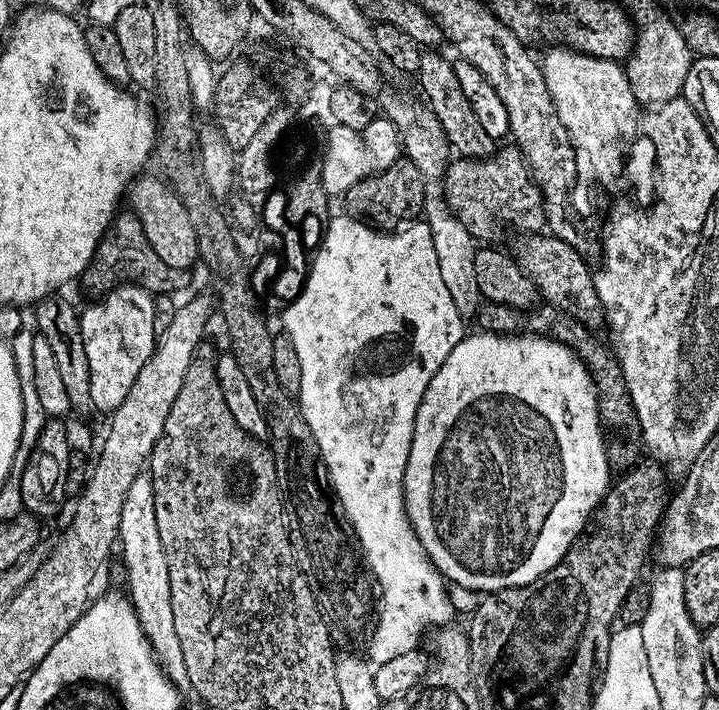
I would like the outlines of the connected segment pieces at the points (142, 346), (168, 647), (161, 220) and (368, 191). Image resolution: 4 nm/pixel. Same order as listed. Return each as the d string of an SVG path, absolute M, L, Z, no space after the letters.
M121 282L105 291L97 304L80 312L82 342L90 368L90 395L97 413L111 414L126 398L138 370L146 366L158 343L157 301L137 284Z
M141 474L134 478L134 482L130 482L130 490L126 490L126 502L122 502L120 515L118 548L124 551L124 568L128 571L126 592L152 647L152 654L169 682L181 690L187 689L186 661L182 659L182 645L178 643L178 634L174 630L174 609L170 607L170 566L166 566L166 550L162 550L162 537L158 534L158 522L154 518L151 475Z
M142 174L129 184L126 193L126 204L134 212L134 217L143 228L147 241L158 254L158 258L166 266L189 271L199 261L199 248L197 234L188 217L184 204L177 198L166 180L157 175Z
M401 158L396 164L377 173L377 176L365 176L344 192L343 211L353 220L362 220L377 230L396 230L415 221L424 210L424 179L418 166L407 158Z

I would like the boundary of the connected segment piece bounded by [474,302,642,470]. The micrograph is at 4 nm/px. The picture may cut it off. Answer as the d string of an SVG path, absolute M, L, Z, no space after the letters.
M484 302L476 310L474 323L481 332L543 334L566 345L578 359L584 361L596 384L596 397L600 403L600 426L606 437L609 465L613 469L627 470L637 463L636 455L639 454L640 448L642 449L640 441L642 435L640 423L636 420L636 407L630 402L630 394L626 390L620 362L616 359L613 349L607 343L604 345L596 337L599 335L593 329L578 322L578 318L574 318L574 314L566 314L566 310L558 310L554 305L543 302L537 303L529 309Z

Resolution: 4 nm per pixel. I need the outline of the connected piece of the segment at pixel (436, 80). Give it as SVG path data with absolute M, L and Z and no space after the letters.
M436 50L421 51L421 61L414 73L414 79L420 83L420 88L424 91L422 93L423 99L434 114L434 118L438 118L449 145L455 151L457 148L460 151L457 153L461 157L470 160L483 160L485 156L491 156L496 151L497 141L492 140L490 134L486 134L484 127L478 123L474 110L470 110L470 102L458 82L458 74L451 59L448 61L446 57L439 56Z

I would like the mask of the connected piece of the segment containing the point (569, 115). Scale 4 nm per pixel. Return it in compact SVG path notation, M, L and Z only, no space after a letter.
M552 46L542 57L546 89L556 107L558 118L568 120L572 128L576 124L588 124L588 132L604 132L604 136L638 135L636 111L638 105L630 90L625 69L617 61L603 60L587 52L577 52L567 46Z

